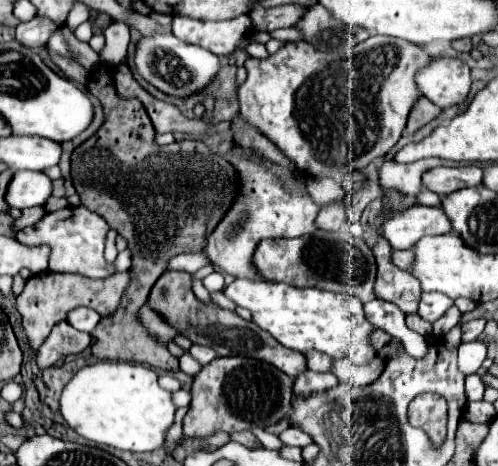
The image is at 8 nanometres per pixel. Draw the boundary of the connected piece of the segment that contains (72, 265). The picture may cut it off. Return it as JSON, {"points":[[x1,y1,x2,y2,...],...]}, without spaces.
{"points":[[78,205,78,207,64,207,60,211,46,213,36,225,26,227,24,231,20,231,16,235,16,239,20,239,20,243,24,243,24,245,48,243,52,247,50,267,48,269,54,271,54,273,82,273,84,277,108,277,108,275,114,273,114,265,106,263,106,259,104,259,104,239,106,239,106,233,108,233,108,223,100,215,96,215,94,211]]}

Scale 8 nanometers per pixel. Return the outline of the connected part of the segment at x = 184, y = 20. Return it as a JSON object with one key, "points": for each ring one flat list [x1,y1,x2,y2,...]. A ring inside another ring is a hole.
{"points":[[174,17,172,21,172,33,192,45,200,45,214,55,230,55,248,31,252,31,250,17,236,17,230,21,206,21,198,23,192,17]]}

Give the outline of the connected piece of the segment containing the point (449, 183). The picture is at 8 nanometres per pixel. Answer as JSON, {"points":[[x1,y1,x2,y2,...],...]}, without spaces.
{"points":[[434,167,422,175,422,183,426,189,442,195,450,191,458,191,464,187,478,187,482,183,480,167]]}

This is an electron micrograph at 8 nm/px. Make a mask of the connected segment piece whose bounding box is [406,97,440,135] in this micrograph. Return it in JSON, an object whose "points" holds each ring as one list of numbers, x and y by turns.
{"points":[[420,97,420,99,414,103,412,111,410,111,410,117,408,117,408,123,406,123,406,133,408,133,408,135,416,133,422,125,426,125,428,121,432,121,438,113,440,113,440,109,438,109,432,101]]}

